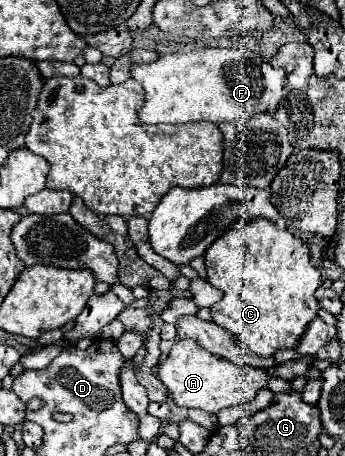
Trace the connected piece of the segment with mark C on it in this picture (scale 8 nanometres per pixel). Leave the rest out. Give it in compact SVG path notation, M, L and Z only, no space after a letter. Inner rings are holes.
M254 218L246 226L232 224L204 256L208 282L222 292L222 300L212 306L212 320L234 334L248 350L262 358L270 358L280 348L296 348L306 326L316 318L320 302L314 292L322 284L320 270L310 264L310 248L288 230L276 228L270 220Z

